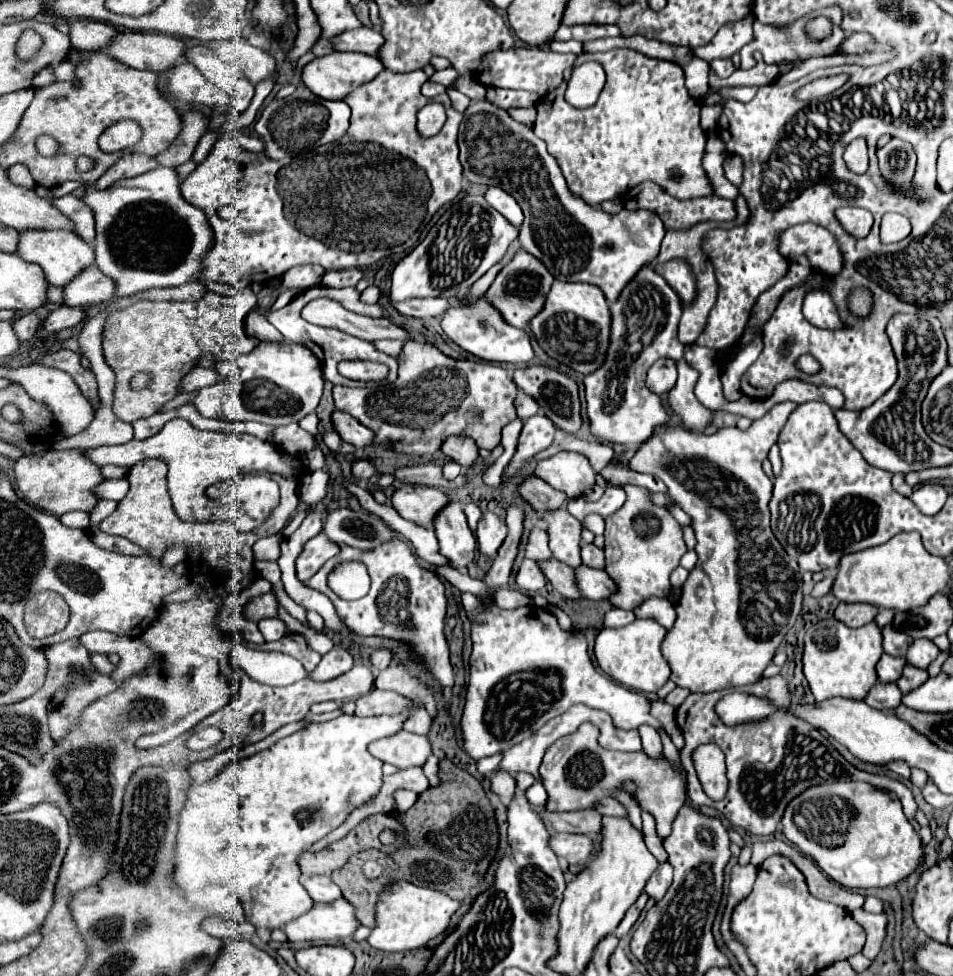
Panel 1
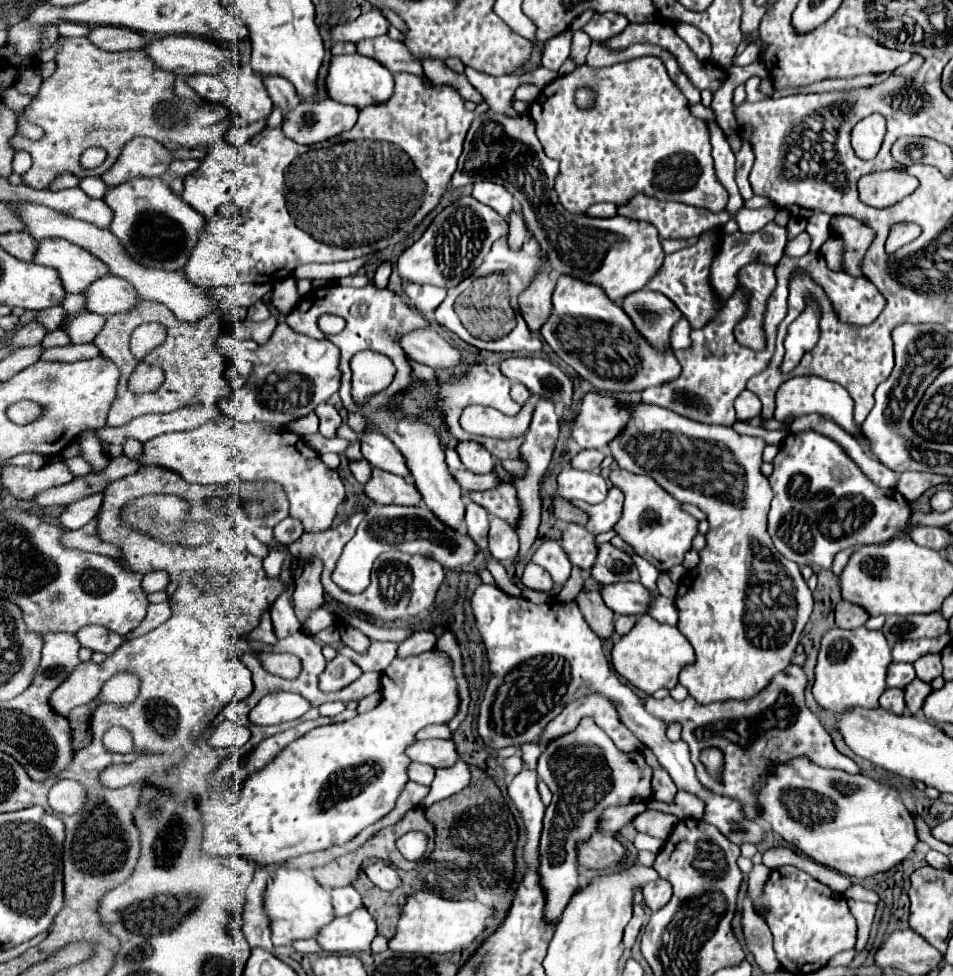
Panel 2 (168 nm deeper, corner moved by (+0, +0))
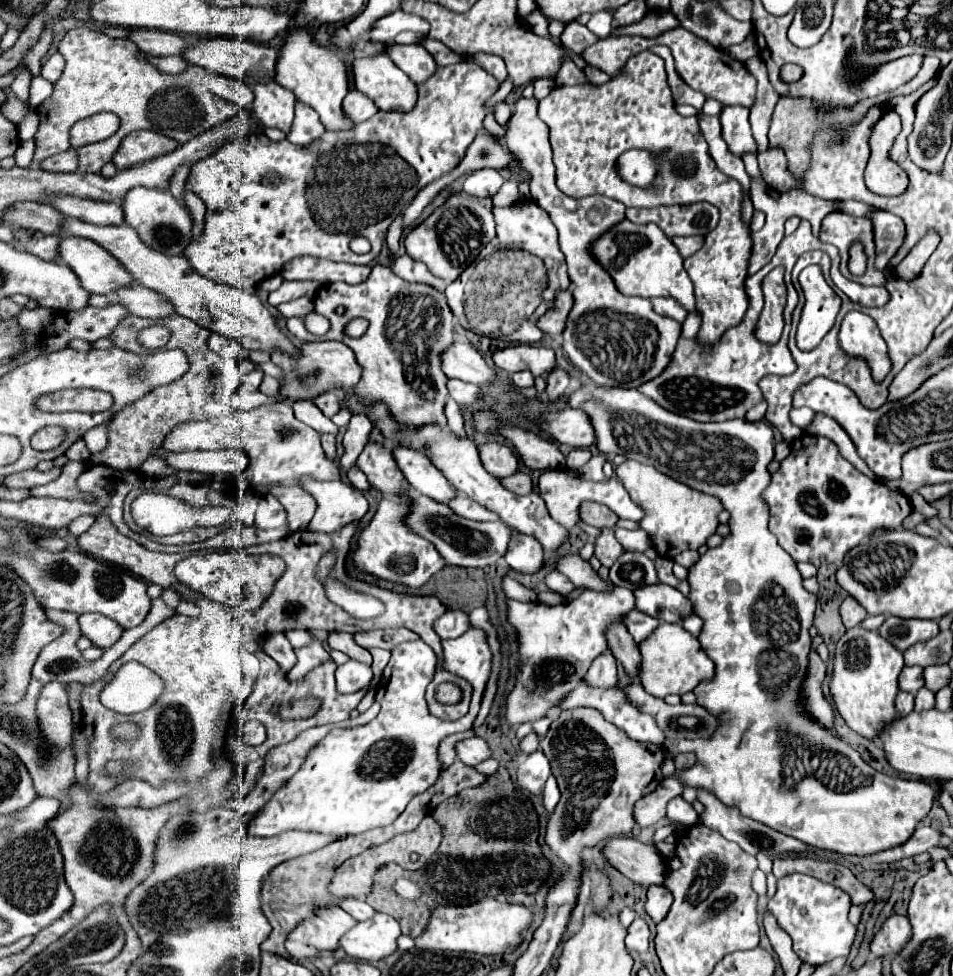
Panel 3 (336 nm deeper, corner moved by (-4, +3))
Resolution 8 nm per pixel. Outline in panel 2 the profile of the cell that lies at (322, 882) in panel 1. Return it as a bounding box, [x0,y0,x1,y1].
[330,886,362,916]

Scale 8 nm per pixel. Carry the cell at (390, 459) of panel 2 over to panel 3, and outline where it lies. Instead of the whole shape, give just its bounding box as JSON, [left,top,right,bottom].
[394,447,458,503]

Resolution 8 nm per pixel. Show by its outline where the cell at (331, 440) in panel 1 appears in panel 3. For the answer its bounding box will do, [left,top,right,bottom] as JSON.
[314,391,342,417]

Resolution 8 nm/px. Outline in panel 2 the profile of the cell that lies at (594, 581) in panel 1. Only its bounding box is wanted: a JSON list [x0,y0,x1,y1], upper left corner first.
[602,582,650,616]

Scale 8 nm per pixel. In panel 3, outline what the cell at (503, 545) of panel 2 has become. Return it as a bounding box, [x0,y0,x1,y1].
[504,533,544,575]

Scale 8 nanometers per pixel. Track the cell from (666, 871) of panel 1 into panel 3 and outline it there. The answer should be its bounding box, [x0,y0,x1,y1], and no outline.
[646,885,672,923]

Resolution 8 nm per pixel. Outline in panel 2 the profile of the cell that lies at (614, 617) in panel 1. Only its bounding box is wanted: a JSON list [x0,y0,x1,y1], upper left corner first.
[614,616,638,636]

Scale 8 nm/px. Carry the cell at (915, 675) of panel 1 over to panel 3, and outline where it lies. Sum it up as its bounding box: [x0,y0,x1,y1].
[916,687,934,713]

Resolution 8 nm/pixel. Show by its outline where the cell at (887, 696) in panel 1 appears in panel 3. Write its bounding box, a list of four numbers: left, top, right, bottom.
[896,691,914,717]

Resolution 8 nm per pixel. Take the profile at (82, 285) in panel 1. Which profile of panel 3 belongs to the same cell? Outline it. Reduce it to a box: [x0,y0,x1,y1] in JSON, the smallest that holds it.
[112,285,176,319]

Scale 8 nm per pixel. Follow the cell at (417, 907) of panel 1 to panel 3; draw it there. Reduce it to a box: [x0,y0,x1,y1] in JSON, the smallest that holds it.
[416,897,534,955]

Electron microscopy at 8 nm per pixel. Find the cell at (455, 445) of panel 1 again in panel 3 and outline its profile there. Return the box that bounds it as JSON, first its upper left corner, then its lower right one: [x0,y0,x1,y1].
[478,443,520,477]

